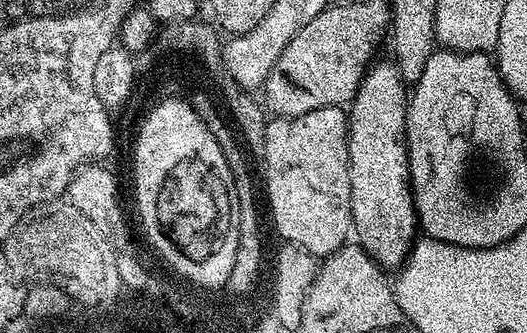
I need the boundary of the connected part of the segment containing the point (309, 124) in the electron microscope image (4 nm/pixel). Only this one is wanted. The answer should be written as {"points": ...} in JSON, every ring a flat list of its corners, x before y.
{"points":[[331,105,318,111,306,111,306,115,269,120,262,160,264,177,268,180,268,205,272,208,272,221,280,232,279,240,297,245,317,259,328,257,346,244,352,229,347,112,341,106]]}

